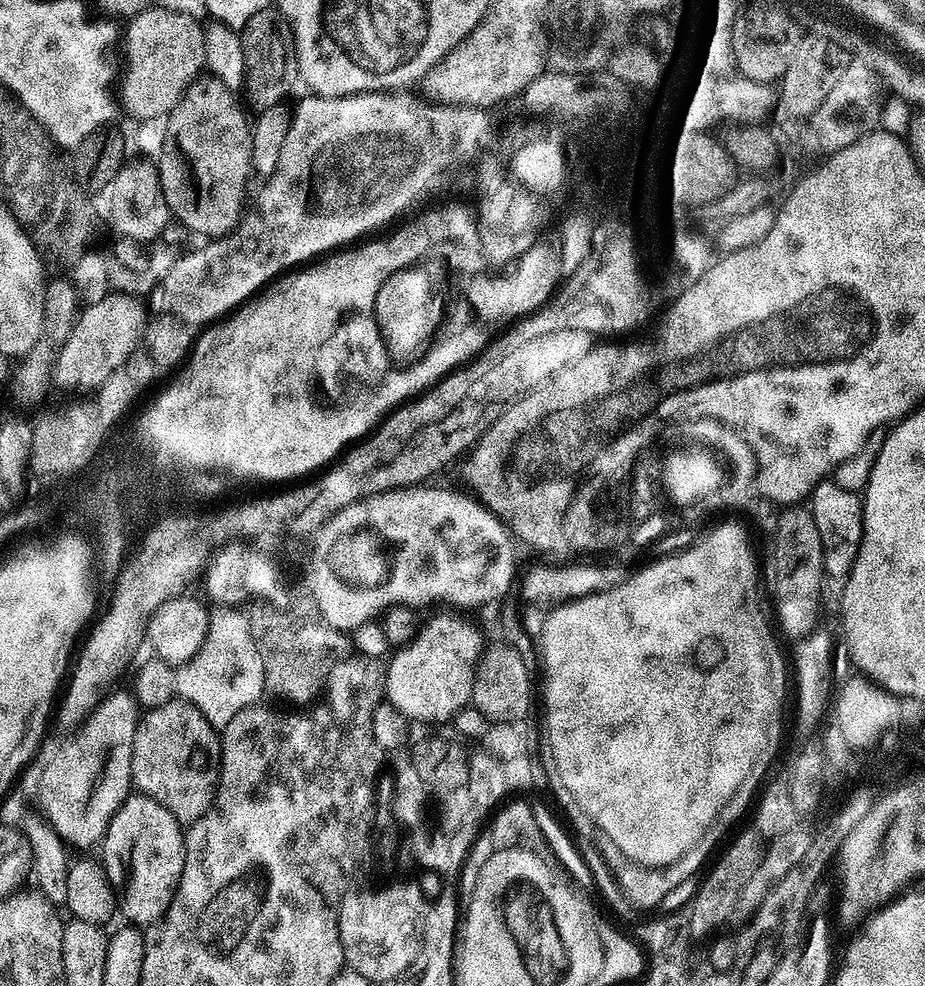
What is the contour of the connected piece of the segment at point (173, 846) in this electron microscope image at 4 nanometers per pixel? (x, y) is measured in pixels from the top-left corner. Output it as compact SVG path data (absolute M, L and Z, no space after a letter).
M143 794L129 795L123 806L113 814L108 829L104 831L102 865L115 892L119 915L124 915L129 925L151 926L164 916L164 911L170 906L178 882L182 878L184 833L185 829L172 817L170 810Z

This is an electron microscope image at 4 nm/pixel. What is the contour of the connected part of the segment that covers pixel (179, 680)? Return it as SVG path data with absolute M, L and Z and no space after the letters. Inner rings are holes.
M226 610L219 611L208 625L208 637L200 647L200 652L188 664L176 668L176 694L208 719L213 729L222 730L243 708L250 708L265 695L264 678L236 680L236 670L226 670Z

